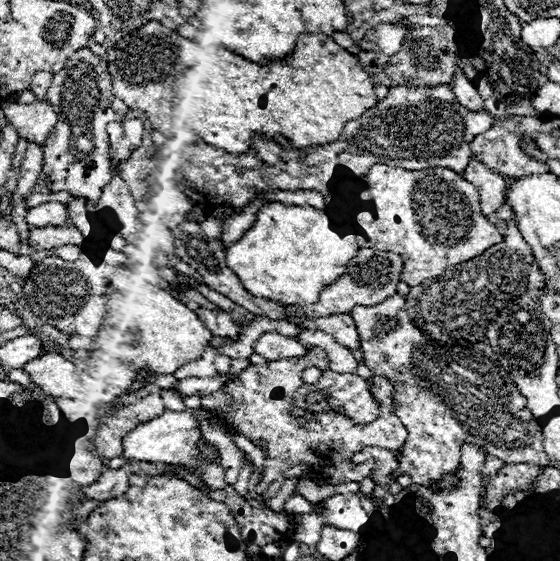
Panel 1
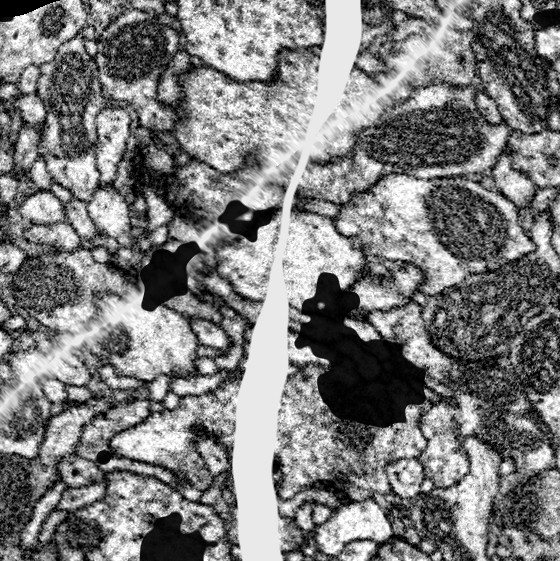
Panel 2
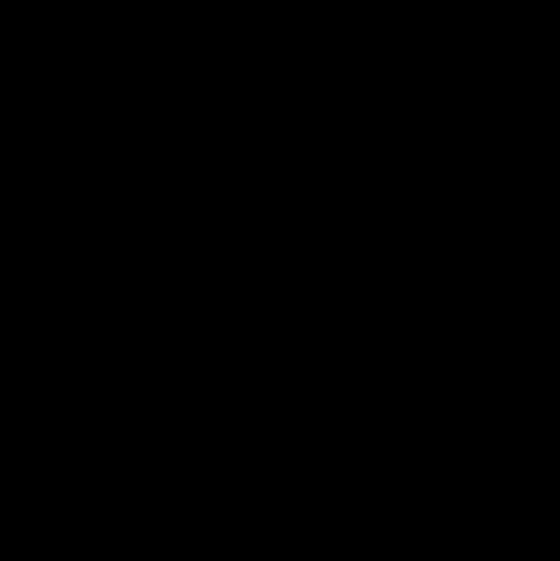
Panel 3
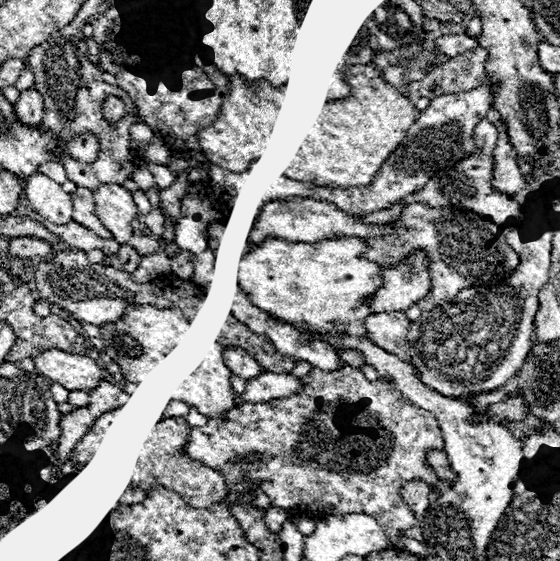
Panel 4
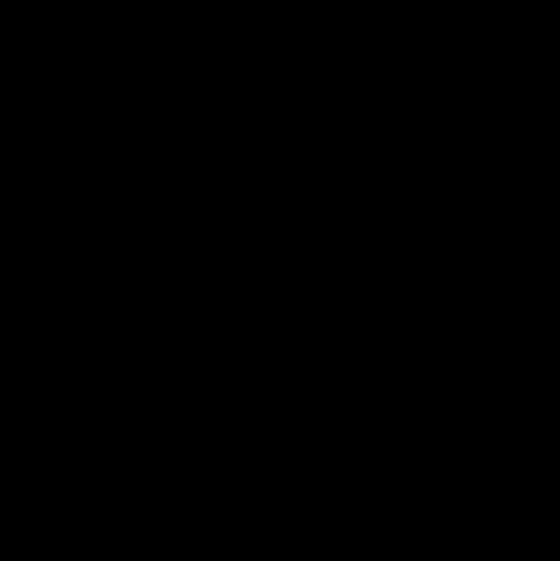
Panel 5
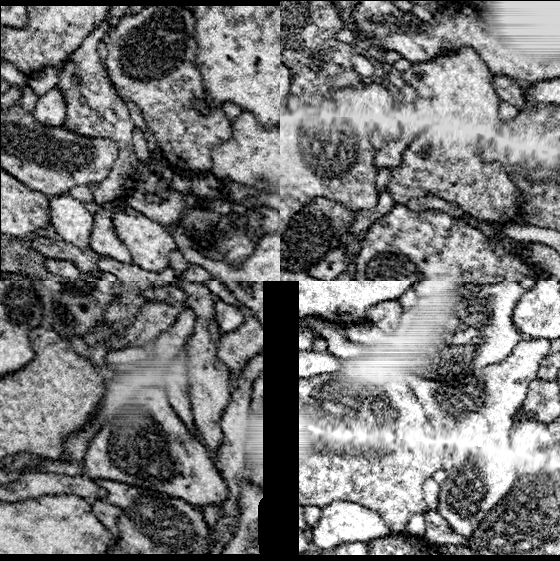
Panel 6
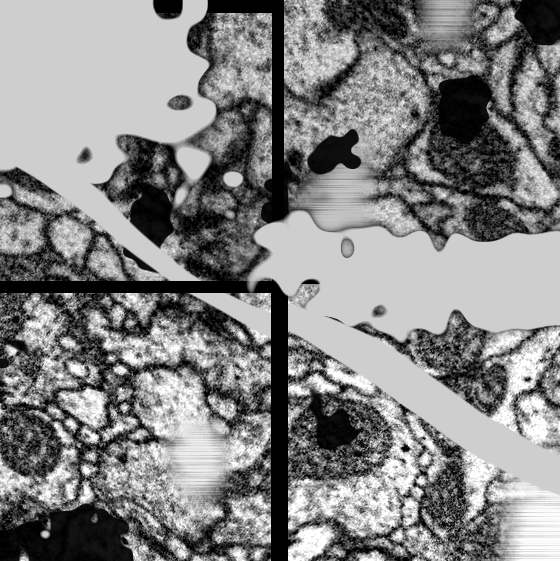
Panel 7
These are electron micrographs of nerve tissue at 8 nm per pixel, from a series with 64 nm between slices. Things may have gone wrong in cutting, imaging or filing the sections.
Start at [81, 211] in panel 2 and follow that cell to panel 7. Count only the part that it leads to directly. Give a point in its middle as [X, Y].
[102, 260]

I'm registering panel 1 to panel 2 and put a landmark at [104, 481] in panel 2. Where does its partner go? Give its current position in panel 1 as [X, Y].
[123, 478]

